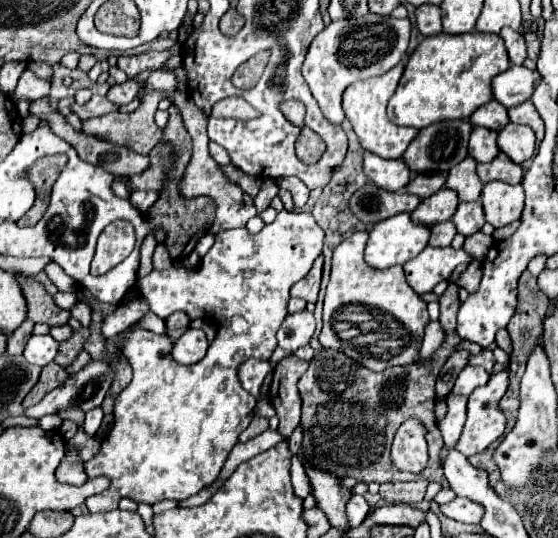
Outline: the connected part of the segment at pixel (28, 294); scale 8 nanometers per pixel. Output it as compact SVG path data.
M16 276L16 280L26 298L28 318L32 322L44 322L48 326L60 326L60 324L68 322L70 312L66 312L54 304L54 300L52 300L52 296L48 296L44 284L36 282L34 278L26 278L26 276Z

